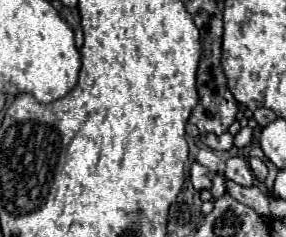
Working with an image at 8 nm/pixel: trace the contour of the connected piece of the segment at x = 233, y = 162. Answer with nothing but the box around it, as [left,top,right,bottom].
[225,156,255,186]

